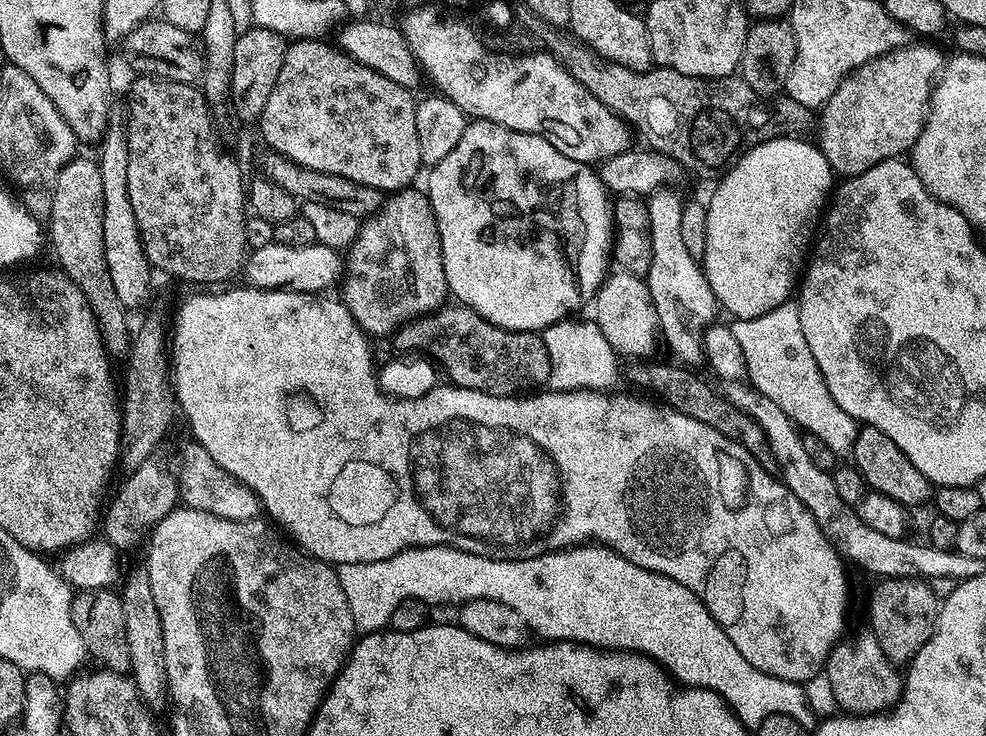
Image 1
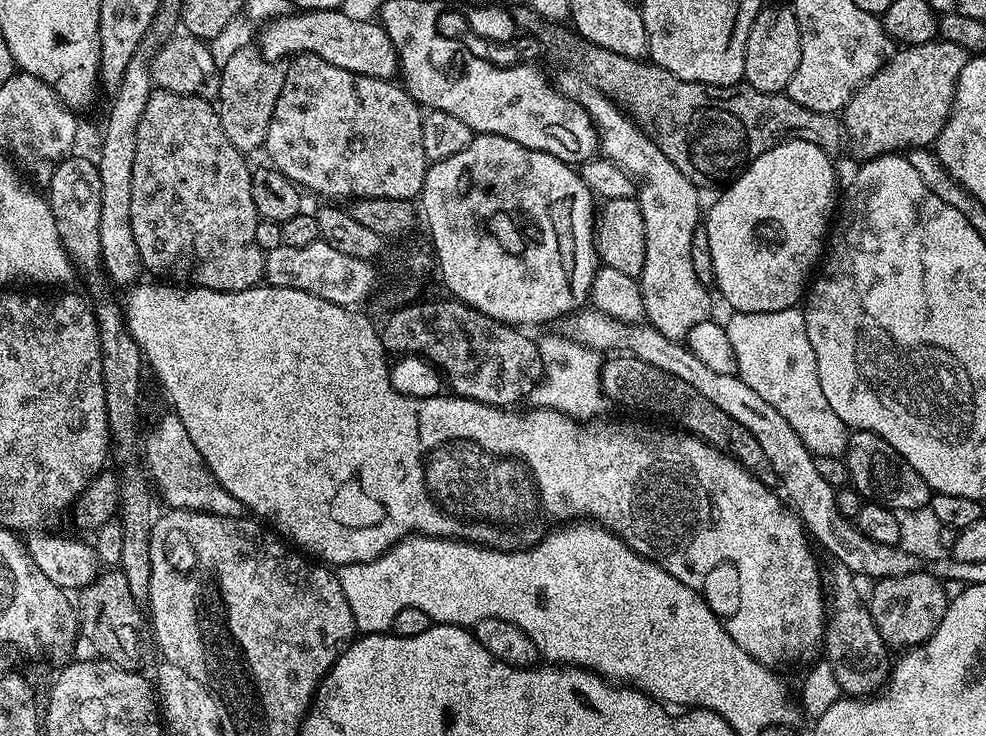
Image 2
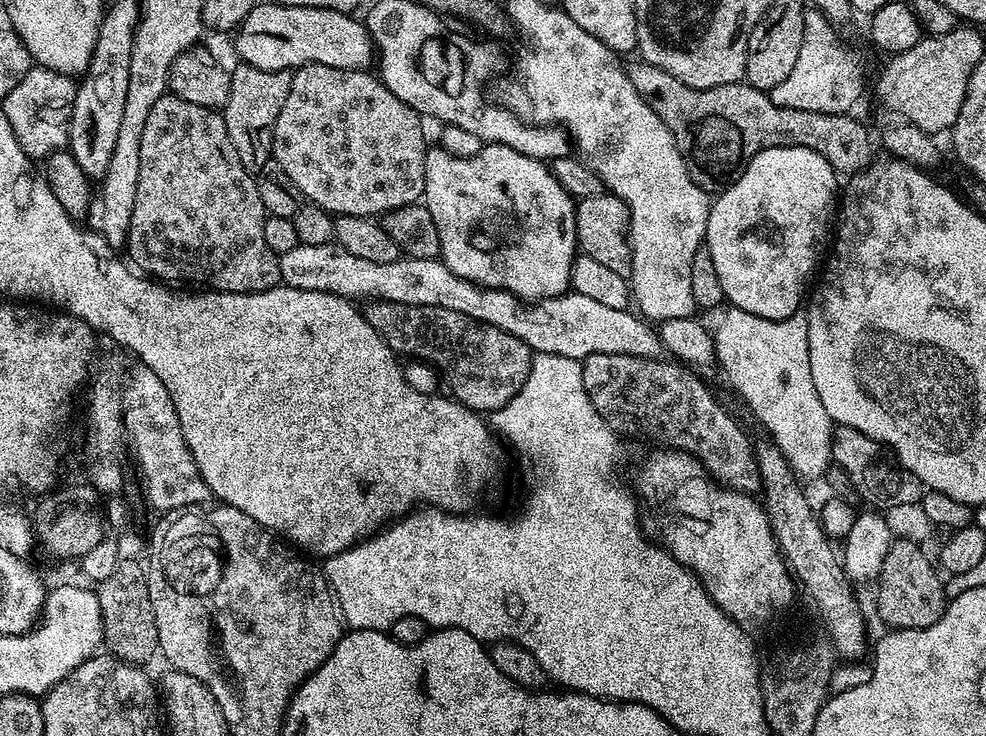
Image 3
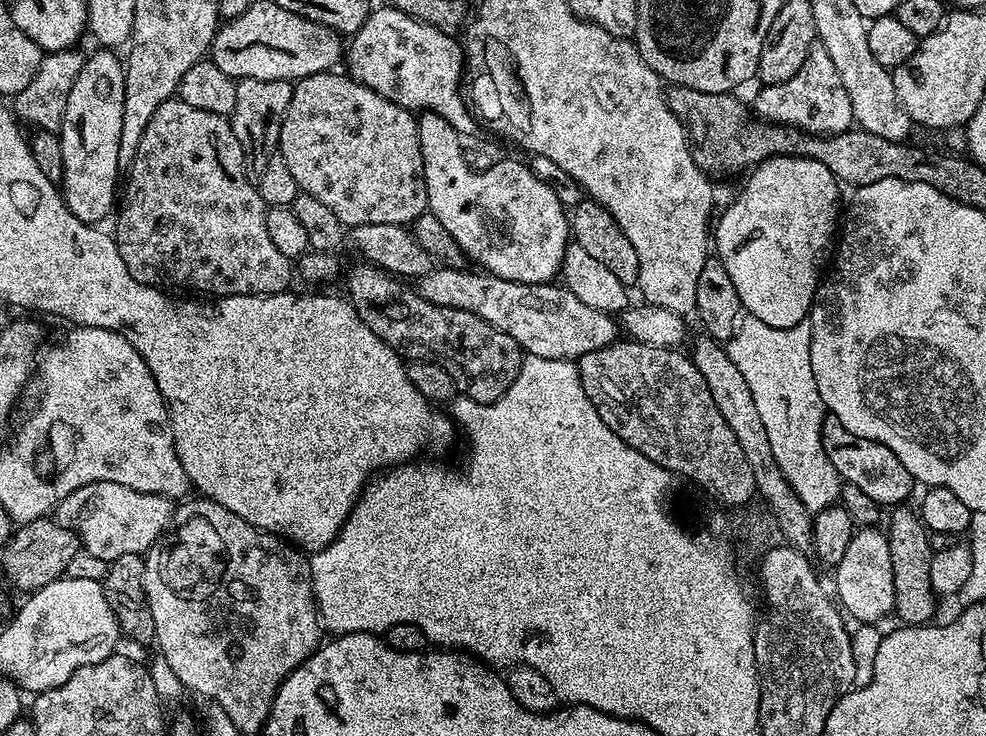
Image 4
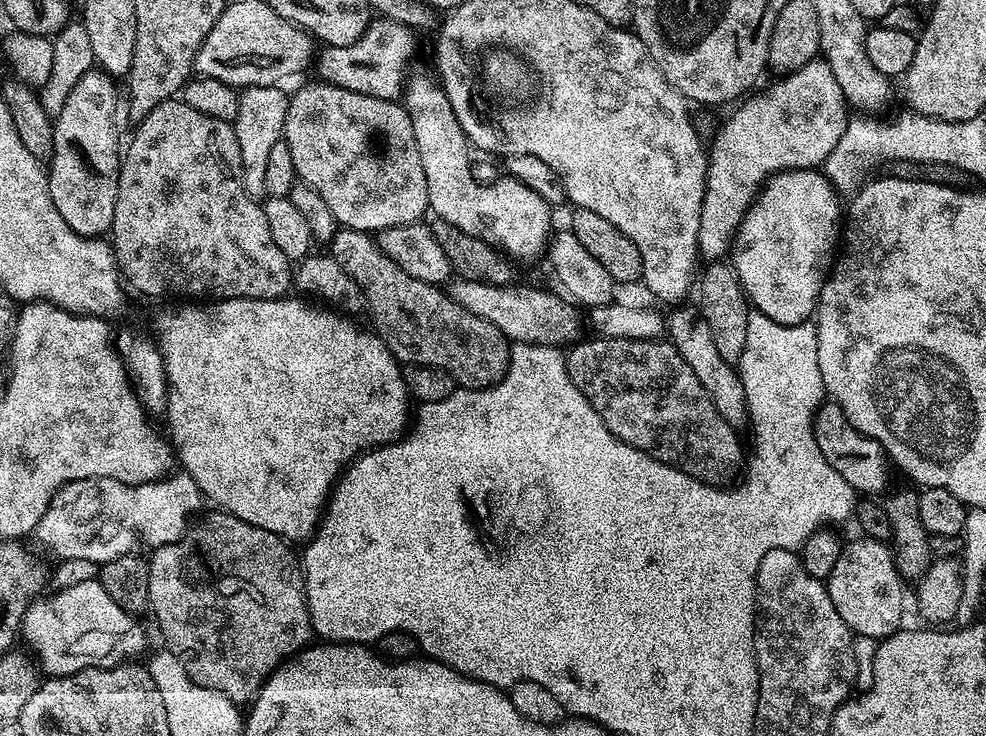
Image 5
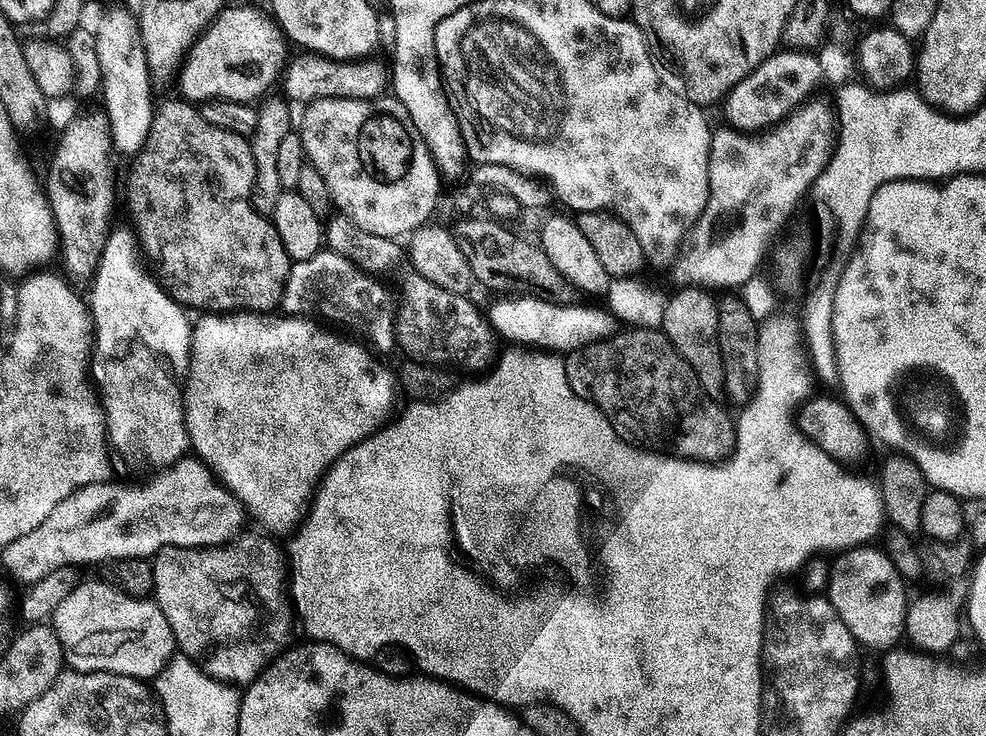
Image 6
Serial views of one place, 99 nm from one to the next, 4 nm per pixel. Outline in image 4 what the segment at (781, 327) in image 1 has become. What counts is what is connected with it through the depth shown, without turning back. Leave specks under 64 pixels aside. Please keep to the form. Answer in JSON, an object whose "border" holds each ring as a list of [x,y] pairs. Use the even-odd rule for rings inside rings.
{"border":[[[744,314],[739,317],[736,329],[726,342],[726,351],[730,362],[742,370],[742,378],[746,378],[746,386],[750,386],[750,394],[754,394],[754,406],[762,418],[762,426],[766,426],[766,438],[774,450],[774,458],[782,474],[790,482],[794,494],[815,514],[823,508],[837,503],[840,498],[841,479],[830,458],[826,458],[826,450],[822,450],[820,430],[826,415],[822,402],[822,394],[818,394],[818,382],[814,382],[814,370],[810,366],[810,326],[808,323],[795,324],[789,328],[766,326],[758,318]]]}

